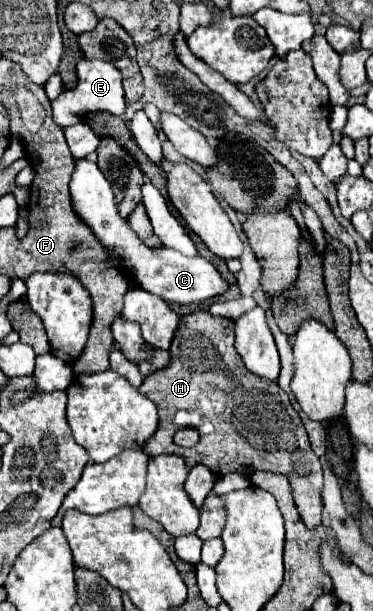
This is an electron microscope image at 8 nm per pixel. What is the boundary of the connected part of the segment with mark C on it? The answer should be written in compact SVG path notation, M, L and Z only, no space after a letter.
M87 158L77 160L69 188L71 188L75 212L83 218L83 222L93 230L93 234L99 238L99 242L107 248L109 262L113 262L117 268L121 268L123 274L127 278L133 278L135 284L141 286L143 290L147 290L155 296L161 296L165 302L179 302L179 304L209 300L209 298L225 294L229 290L227 282L221 278L221 274L209 260L205 260L201 256L187 258L169 248L145 246L135 236L129 222L119 216L111 184L107 182L107 178L103 176L103 172L97 168L95 162L91 162Z

